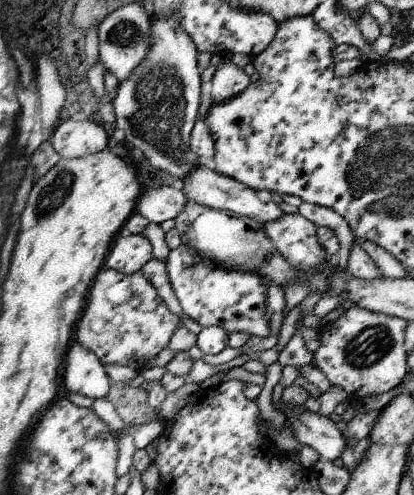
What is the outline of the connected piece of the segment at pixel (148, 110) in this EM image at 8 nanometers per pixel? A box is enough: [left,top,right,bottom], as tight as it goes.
[112,17,202,181]

